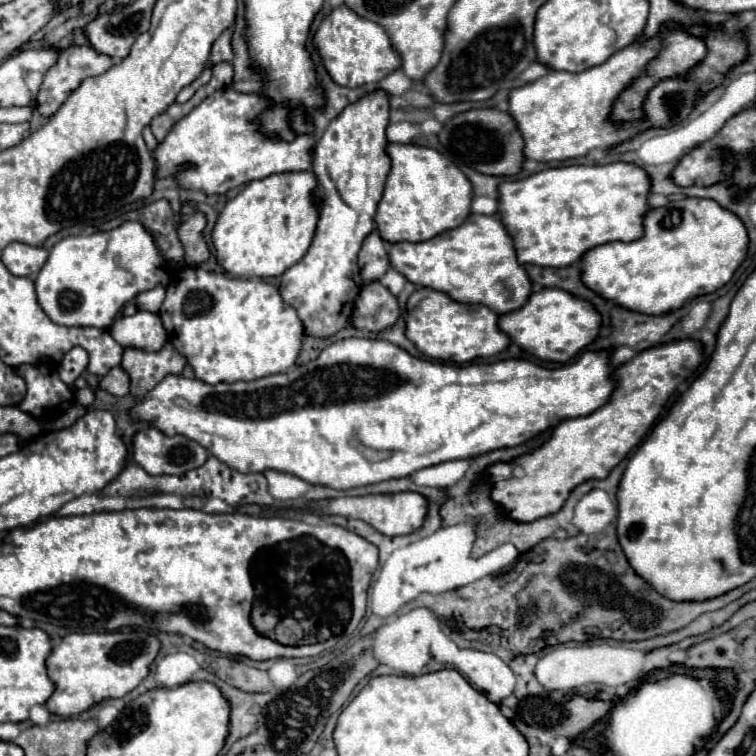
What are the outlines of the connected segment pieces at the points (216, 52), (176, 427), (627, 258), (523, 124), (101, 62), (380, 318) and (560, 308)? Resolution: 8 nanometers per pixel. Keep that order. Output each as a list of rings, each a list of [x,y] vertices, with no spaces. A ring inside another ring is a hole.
[[[232,27],[226,29],[218,41],[214,43],[212,47],[212,53],[210,53],[210,59],[208,59],[208,65],[214,65],[218,61],[232,61],[234,59],[234,49],[232,49]]]
[[[342,339],[328,345],[318,359],[306,365],[248,383],[208,385],[200,379],[166,375],[144,401],[132,409],[132,417],[152,421],[162,433],[182,433],[198,441],[222,463],[242,473],[274,469],[292,473],[312,485],[352,489],[406,477],[444,461],[470,459],[494,449],[514,447],[562,419],[590,415],[610,399],[614,389],[610,381],[614,367],[608,355],[608,351],[588,351],[576,363],[556,369],[546,369],[526,359],[468,363],[460,367],[412,357],[408,351],[384,339]],[[354,433],[366,447],[380,445],[378,449],[390,449],[394,455],[380,463],[368,463],[364,455],[350,445]]]
[[[688,197],[688,199],[680,199],[680,201],[672,201],[668,203],[666,207],[660,207],[660,209],[652,209],[646,213],[644,217],[644,237],[638,239],[638,241],[632,241],[632,243],[606,243],[606,245],[600,245],[600,247],[594,247],[590,249],[586,255],[584,255],[584,267],[582,267],[582,281],[584,285],[588,285],[590,289],[594,289],[596,293],[600,293],[604,299],[612,299],[616,301],[618,305],[626,307],[626,309],[632,309],[632,311],[638,311],[638,313],[674,313],[678,311],[680,307],[686,305],[686,301],[692,301],[694,297],[700,297],[700,295],[708,295],[708,293],[714,293],[718,291],[720,287],[724,287],[734,271],[740,267],[740,263],[746,259],[746,253],[748,253],[748,231],[742,223],[742,219],[738,215],[734,215],[732,211],[720,207],[714,199],[696,199],[696,197]]]
[[[658,39],[646,43],[632,43],[614,53],[602,65],[590,67],[582,73],[552,71],[532,83],[512,89],[508,95],[508,113],[514,117],[524,139],[524,157],[550,163],[582,157],[592,149],[610,149],[618,141],[628,139],[644,121],[624,123],[614,127],[608,123],[612,103],[620,91],[644,69],[644,65],[658,53]]]
[[[72,45],[72,47],[66,47],[66,49],[58,49],[58,61],[46,71],[46,77],[42,81],[42,87],[40,87],[40,93],[38,93],[38,99],[36,99],[36,111],[42,115],[42,117],[50,117],[58,111],[58,107],[68,99],[70,91],[74,91],[82,79],[86,77],[94,77],[94,75],[100,75],[104,71],[108,71],[112,67],[112,59],[94,51],[92,47],[80,47],[80,45]]]
[[[372,281],[368,287],[360,291],[352,319],[356,329],[368,329],[374,333],[388,329],[400,319],[398,299],[380,281]],[[364,319],[368,319],[368,323],[378,323],[378,325],[366,325]]]
[[[544,289],[530,295],[528,303],[508,315],[500,315],[500,329],[524,351],[554,363],[568,363],[584,347],[588,347],[602,327],[602,315],[596,307],[564,289]]]

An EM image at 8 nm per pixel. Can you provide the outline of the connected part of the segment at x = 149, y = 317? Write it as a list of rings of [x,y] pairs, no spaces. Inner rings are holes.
[[[138,311],[132,317],[118,317],[108,333],[122,347],[136,347],[142,351],[158,351],[168,341],[160,317],[148,311]]]

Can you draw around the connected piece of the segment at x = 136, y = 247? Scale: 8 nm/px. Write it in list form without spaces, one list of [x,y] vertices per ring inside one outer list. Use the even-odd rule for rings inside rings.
[[[126,221],[112,231],[70,235],[58,241],[36,277],[38,303],[58,325],[108,329],[122,307],[138,293],[168,285],[168,263],[160,257],[154,237],[138,221]]]

